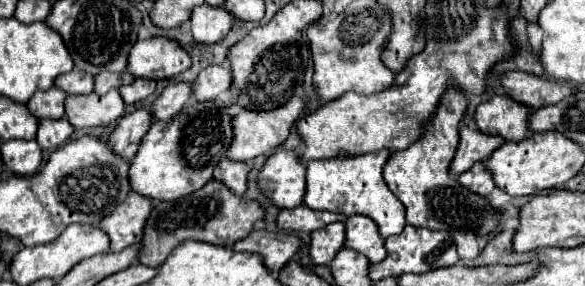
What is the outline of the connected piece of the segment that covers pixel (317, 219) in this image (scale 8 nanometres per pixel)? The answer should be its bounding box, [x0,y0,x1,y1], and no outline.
[277,208,343,232]

